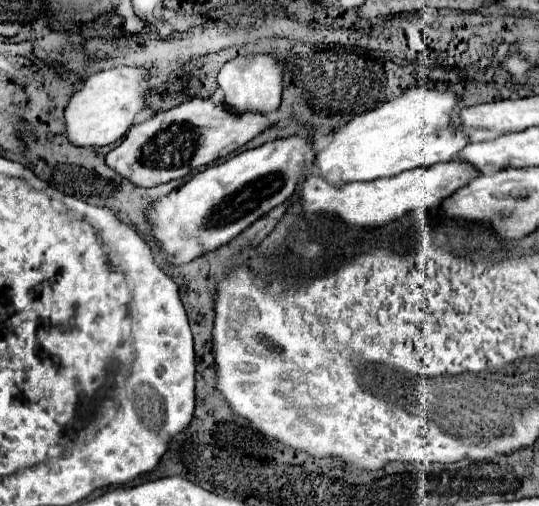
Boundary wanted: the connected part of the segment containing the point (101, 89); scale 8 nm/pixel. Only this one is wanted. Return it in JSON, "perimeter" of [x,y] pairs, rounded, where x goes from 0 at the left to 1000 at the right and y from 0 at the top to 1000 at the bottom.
{"perimeter":[[[223,130],[171,146],[119,213],[126,281],[137,289],[200,289],[223,277],[245,249],[249,229],[267,213],[271,158],[275,142],[252,130]]]}

